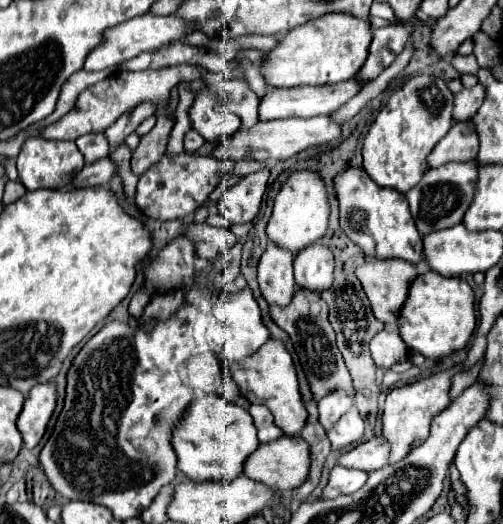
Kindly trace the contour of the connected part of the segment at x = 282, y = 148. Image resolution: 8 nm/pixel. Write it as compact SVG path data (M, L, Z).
M316 115L316 117L290 117L290 119L272 119L272 121L258 121L248 131L238 131L226 139L222 139L222 145L216 149L214 157L222 157L228 161L240 161L240 159L290 159L296 153L308 149L326 145L342 135L342 123L334 123L330 115Z

